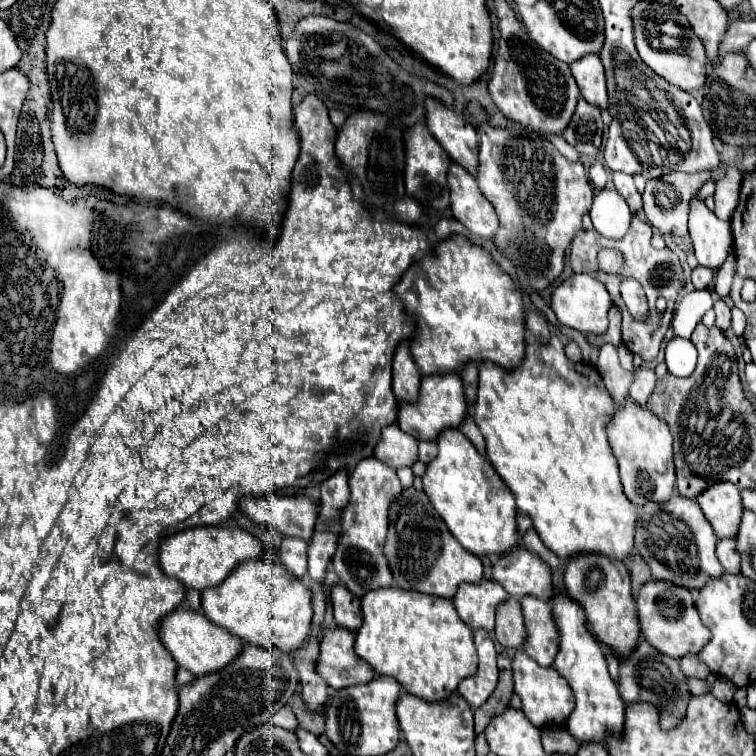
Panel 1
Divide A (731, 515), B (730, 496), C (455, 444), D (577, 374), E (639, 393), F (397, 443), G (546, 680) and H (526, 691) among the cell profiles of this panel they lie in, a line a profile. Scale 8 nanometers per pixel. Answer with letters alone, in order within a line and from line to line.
A B
C
D
E
F
G H

